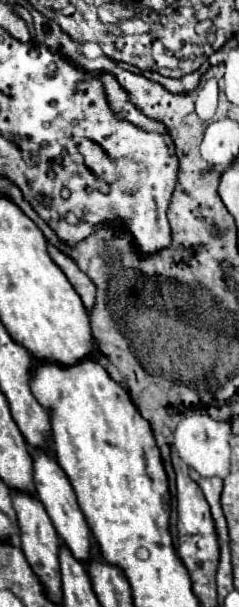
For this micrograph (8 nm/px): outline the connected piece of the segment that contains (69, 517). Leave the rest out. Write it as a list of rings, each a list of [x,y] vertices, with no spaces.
[[[32,451],[32,457],[36,461],[36,495],[38,499],[42,501],[48,517],[52,519],[54,523],[54,529],[58,533],[58,537],[64,541],[64,545],[70,549],[70,553],[74,555],[74,559],[82,561],[82,563],[88,563],[92,559],[92,535],[90,535],[90,529],[88,529],[88,523],[76,503],[76,495],[72,491],[72,485],[68,481],[68,477],[64,477],[64,471],[60,469],[60,465],[56,463],[56,459],[52,455],[48,455],[46,451]]]

